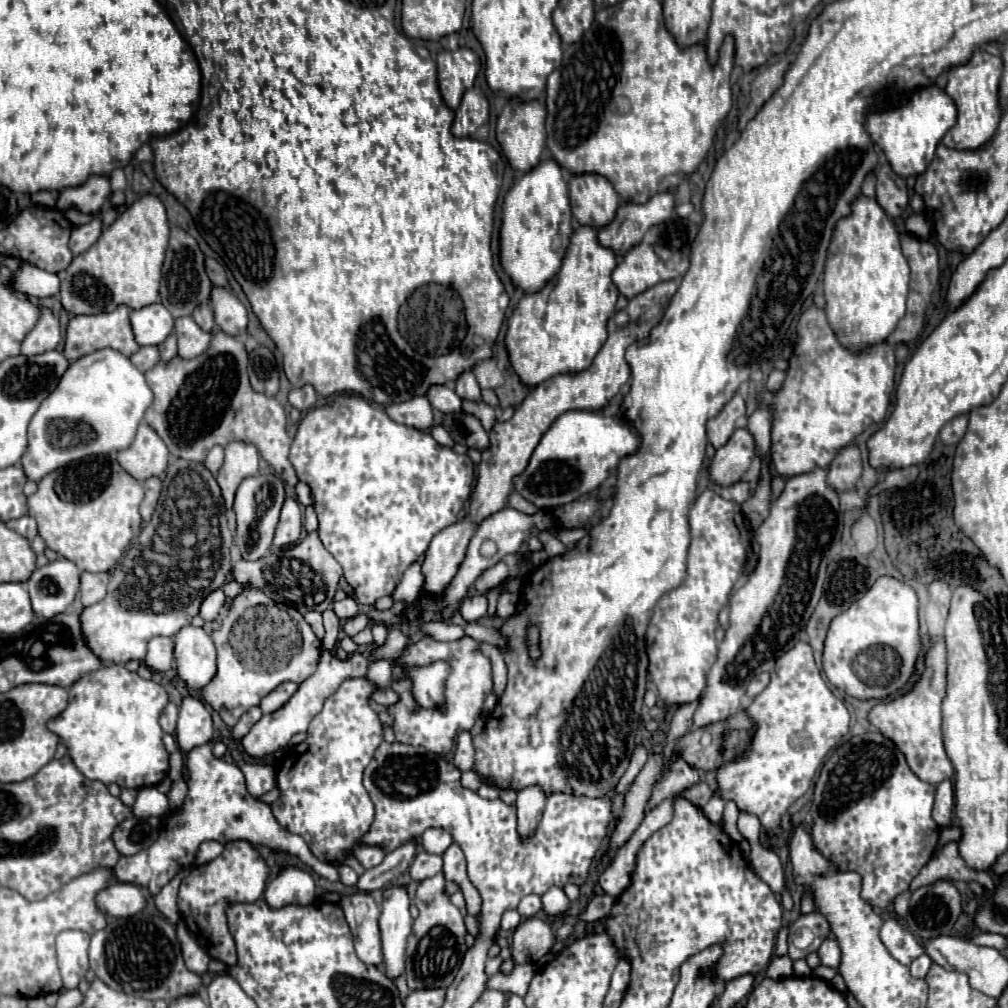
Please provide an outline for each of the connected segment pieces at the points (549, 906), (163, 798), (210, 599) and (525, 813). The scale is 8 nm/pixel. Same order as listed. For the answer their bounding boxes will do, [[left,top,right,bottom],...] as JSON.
[[542,886,570,918],[132,786,168,818],[200,588,226,620],[516,786,546,836]]

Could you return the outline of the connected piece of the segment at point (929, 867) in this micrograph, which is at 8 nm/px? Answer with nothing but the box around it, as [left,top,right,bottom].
[910,842,994,892]

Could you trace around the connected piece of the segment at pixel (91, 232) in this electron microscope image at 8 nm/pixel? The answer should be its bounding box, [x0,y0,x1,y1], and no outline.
[70,220,102,256]

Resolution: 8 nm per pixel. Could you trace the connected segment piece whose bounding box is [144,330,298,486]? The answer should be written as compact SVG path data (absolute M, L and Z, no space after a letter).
M216 330L210 348L194 358L182 360L176 356L170 364L158 364L146 372L146 382L154 392L154 400L146 410L144 420L164 440L168 450L184 460L202 462L214 444L226 446L230 440L254 442L262 458L282 476L284 482L296 486L298 478L288 460L290 436L288 420L282 404L262 396L248 382L248 354L236 338Z

